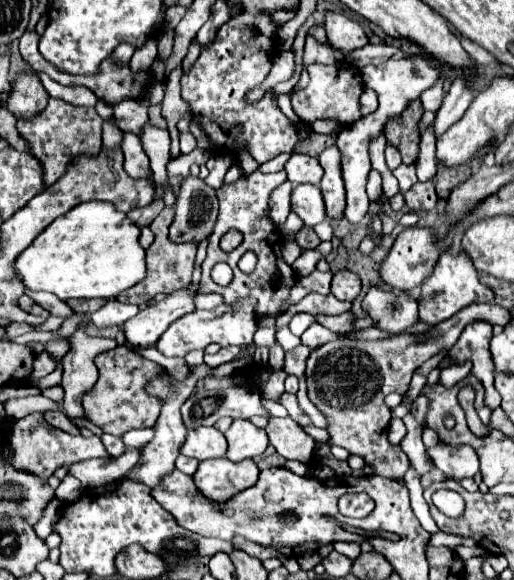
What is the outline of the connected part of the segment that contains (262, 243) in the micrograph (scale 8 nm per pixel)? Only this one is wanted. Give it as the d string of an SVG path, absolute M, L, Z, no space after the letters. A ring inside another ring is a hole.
M261 170L249 174L249 176L241 176L237 182L233 184L223 184L217 190L217 200L219 200L219 216L217 216L217 224L213 228L213 236L209 236L209 248L207 248L207 258L203 262L203 276L201 276L201 294L209 294L209 292L219 292L227 304L235 302L237 298L245 298L245 296L253 296L259 300L257 304L257 318L263 316L279 316L279 306L281 302L289 296L291 286L295 284L295 272L289 264L285 264L283 256L281 256L281 234L277 232L275 224L269 220L267 216L267 200L273 188L277 188L279 184L283 184L287 180L285 170L275 172L275 174L263 174ZM229 228L237 228L239 232L243 232L243 244L239 248L235 248L233 252L223 252L219 248L219 240L221 236L229 230ZM245 252L253 252L257 256L257 266L251 274L245 274L239 270L237 262ZM217 262L227 262L233 268L233 280L227 286L219 286L211 280L211 268Z

